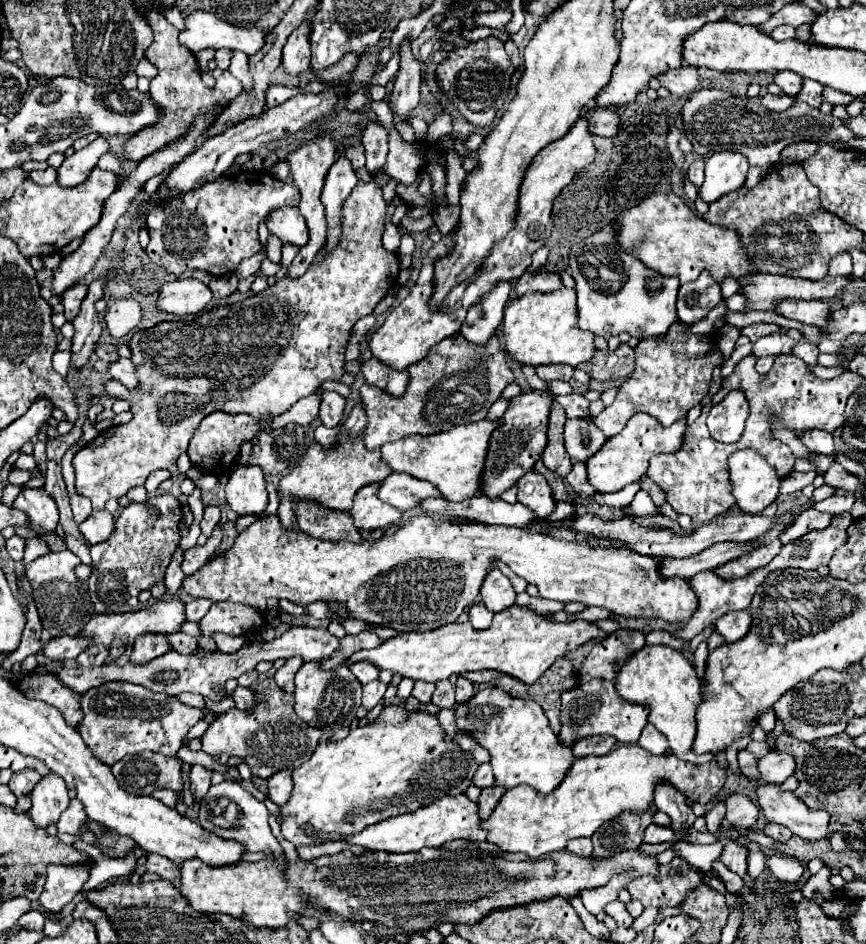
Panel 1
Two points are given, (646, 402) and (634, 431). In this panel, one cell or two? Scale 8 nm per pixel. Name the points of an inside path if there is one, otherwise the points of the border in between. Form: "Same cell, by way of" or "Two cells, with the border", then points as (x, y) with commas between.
Two cells, with the border (607, 438), (614, 437), (614, 435), (620, 433), (622, 425), (628, 423), (636, 413), (647, 413), (665, 426), (685, 418)

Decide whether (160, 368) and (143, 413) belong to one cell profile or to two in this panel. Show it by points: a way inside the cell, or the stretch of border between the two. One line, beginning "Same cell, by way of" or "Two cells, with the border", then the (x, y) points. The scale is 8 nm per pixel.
Same cell, by way of (152, 400)

